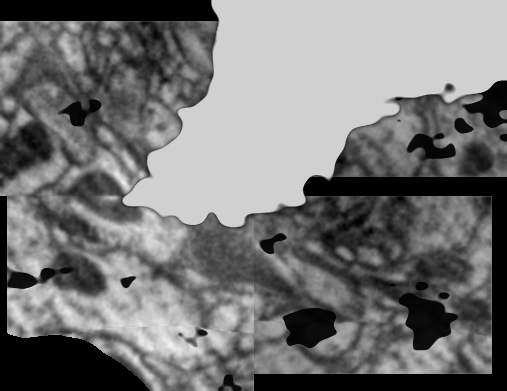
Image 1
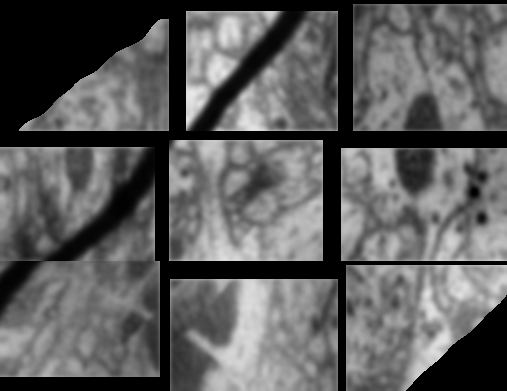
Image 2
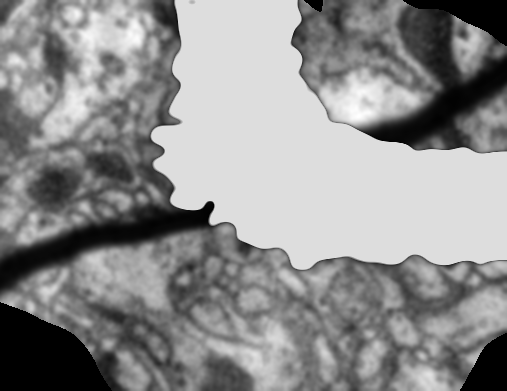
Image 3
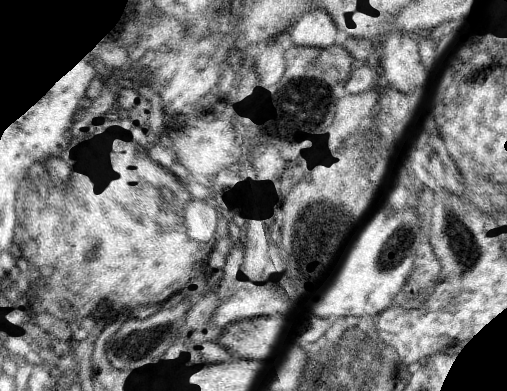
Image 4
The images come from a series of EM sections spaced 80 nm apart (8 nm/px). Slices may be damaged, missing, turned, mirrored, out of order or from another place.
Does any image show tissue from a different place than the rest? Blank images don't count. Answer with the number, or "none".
2

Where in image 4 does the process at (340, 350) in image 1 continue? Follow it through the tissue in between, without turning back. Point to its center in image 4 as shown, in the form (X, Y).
(262, 340)

